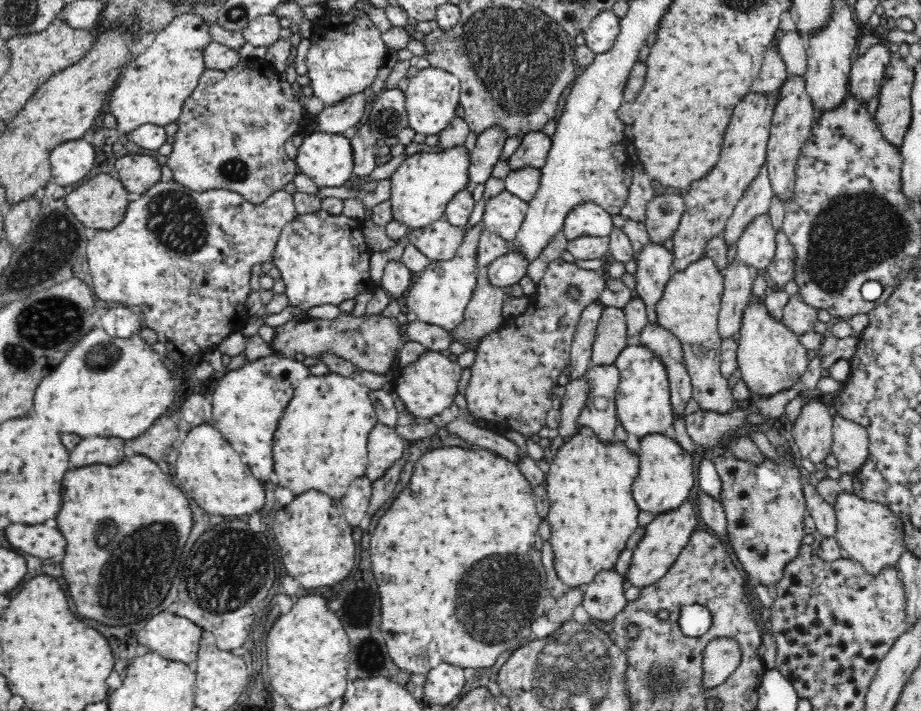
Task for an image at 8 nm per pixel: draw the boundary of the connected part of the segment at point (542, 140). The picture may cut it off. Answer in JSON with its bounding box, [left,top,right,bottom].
[509,130,552,170]

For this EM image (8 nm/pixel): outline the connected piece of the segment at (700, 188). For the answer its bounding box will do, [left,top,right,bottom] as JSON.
[670,92,778,271]

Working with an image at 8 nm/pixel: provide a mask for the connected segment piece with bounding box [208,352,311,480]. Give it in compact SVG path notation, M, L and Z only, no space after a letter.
M271 352L238 369L225 372L218 380L212 394L212 418L208 423L222 432L222 436L236 448L242 462L250 466L258 480L268 480L274 472L272 438L278 428L278 420L294 394L294 384L310 375L302 361Z

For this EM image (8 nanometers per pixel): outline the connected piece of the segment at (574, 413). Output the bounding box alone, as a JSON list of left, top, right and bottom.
[558,376,590,439]

